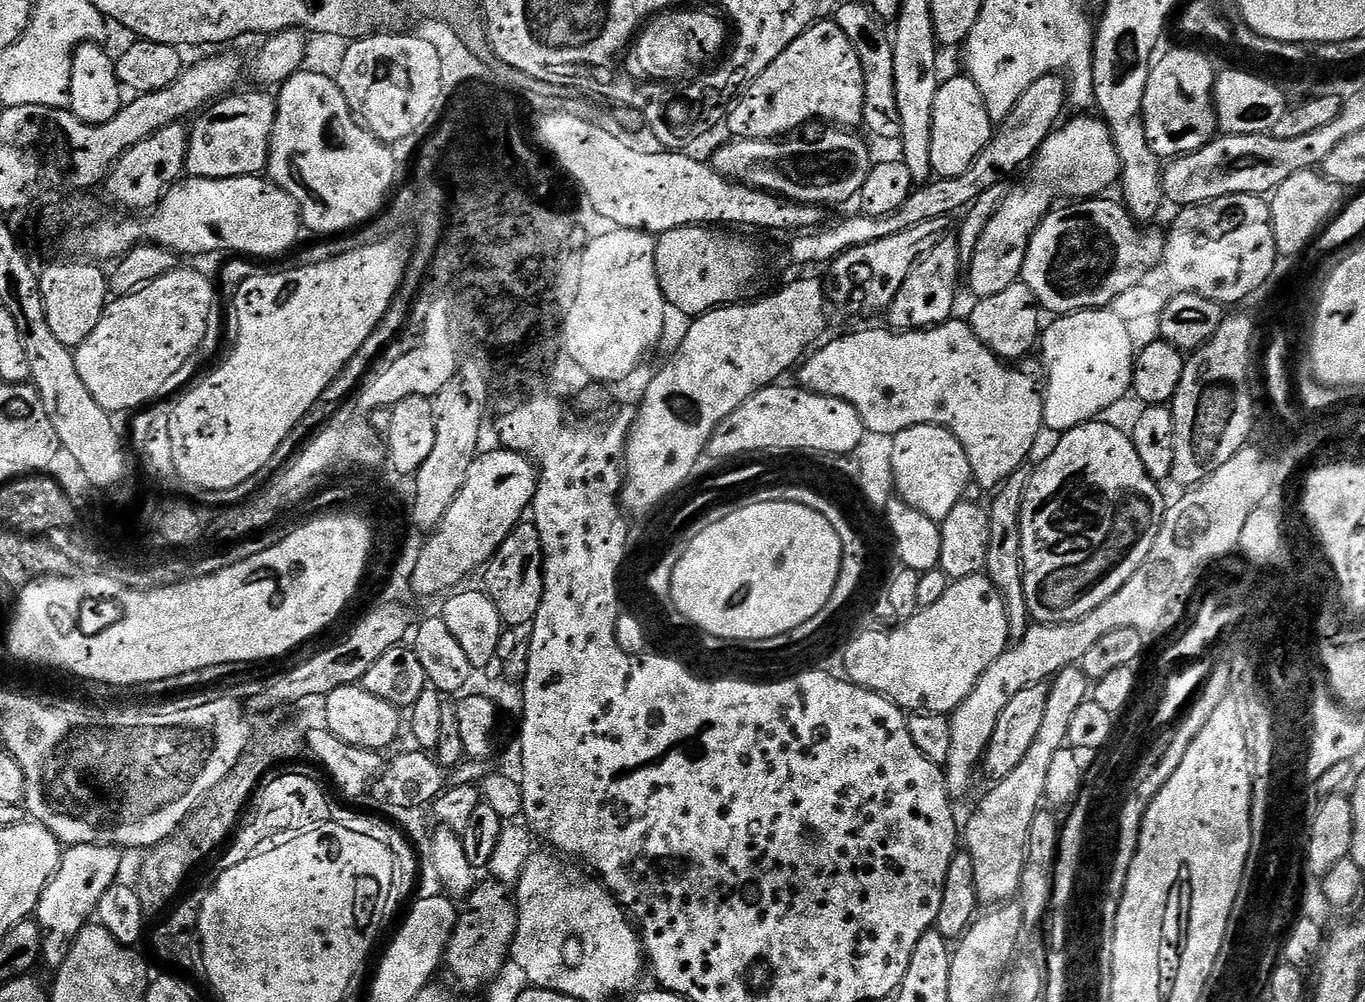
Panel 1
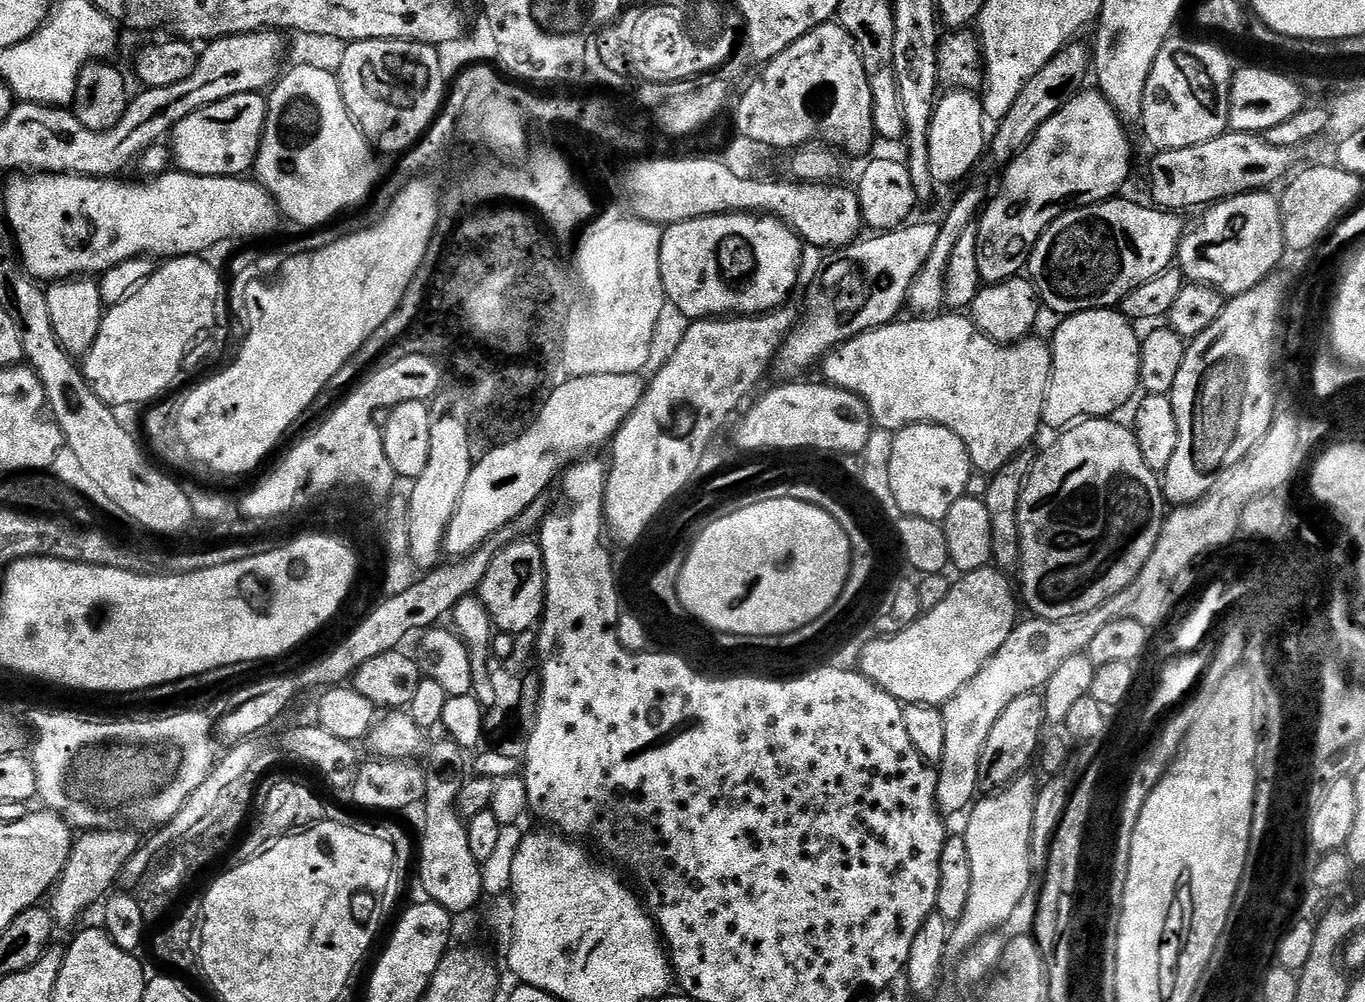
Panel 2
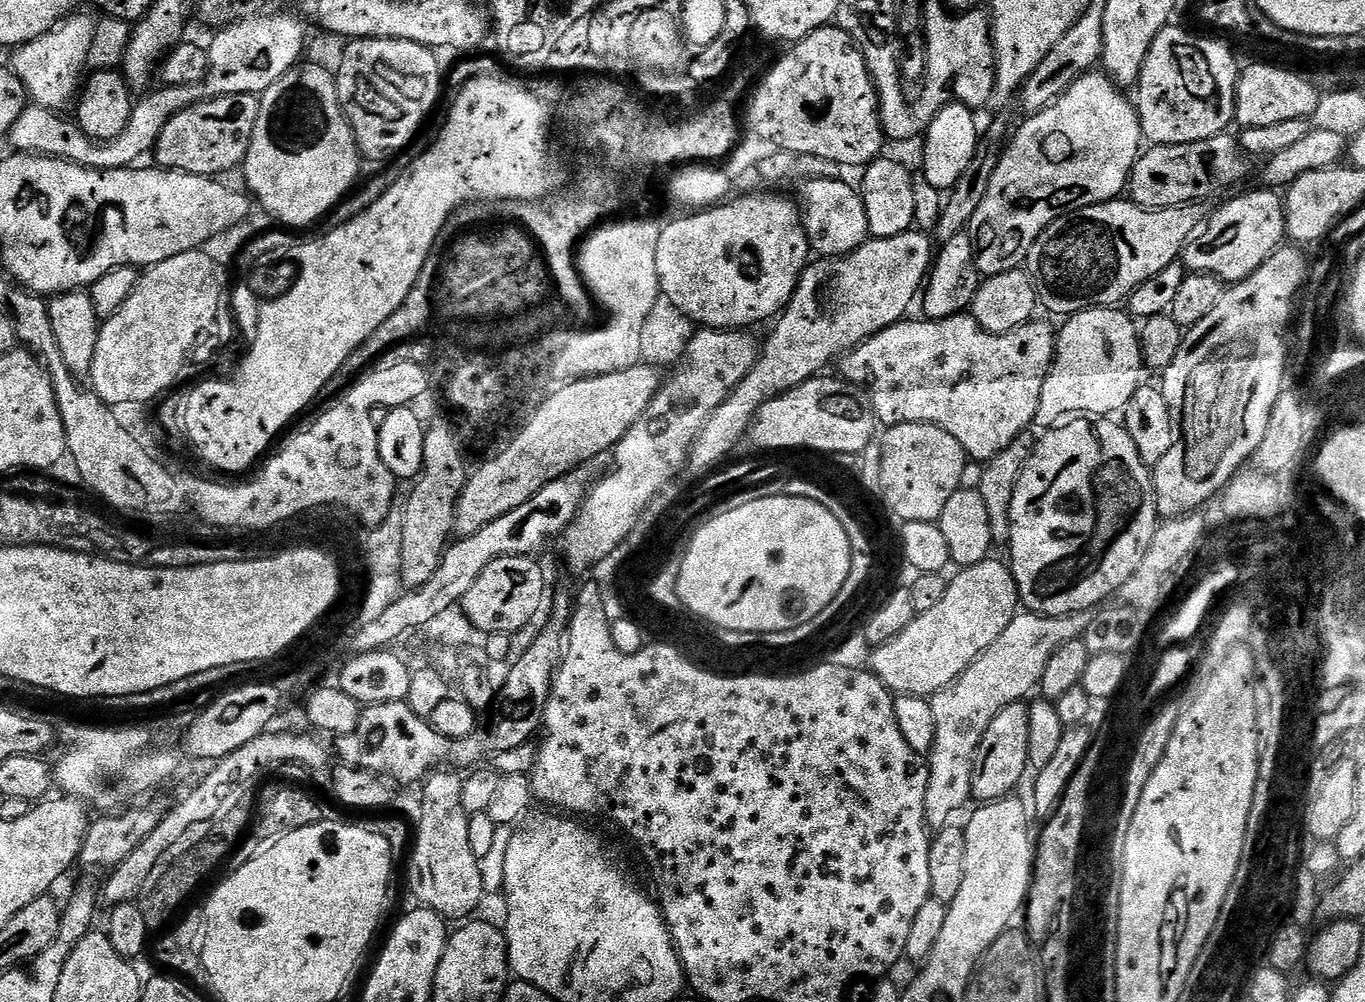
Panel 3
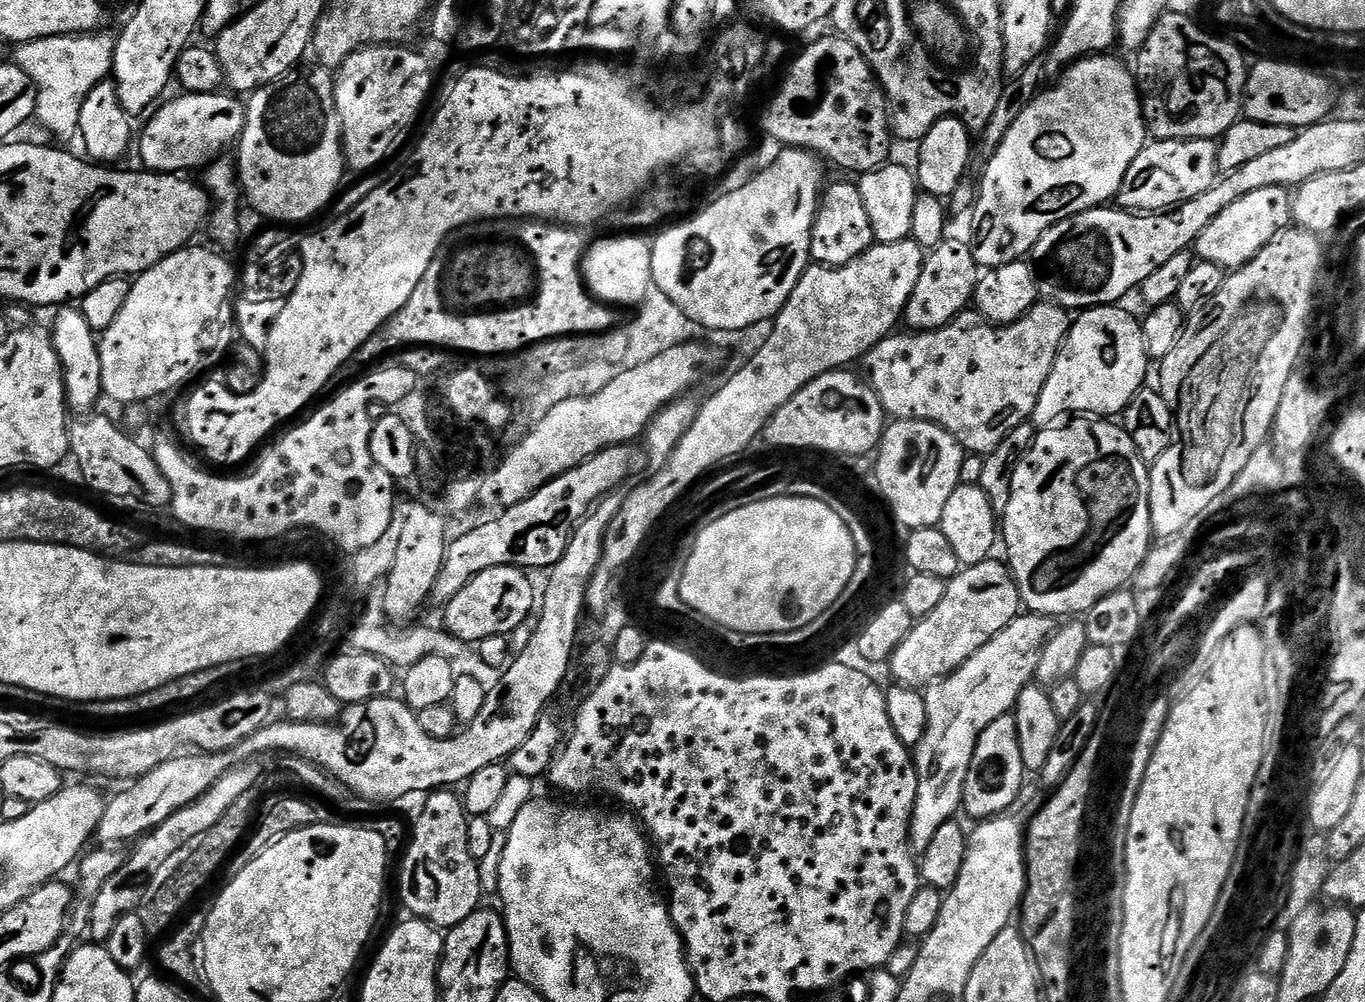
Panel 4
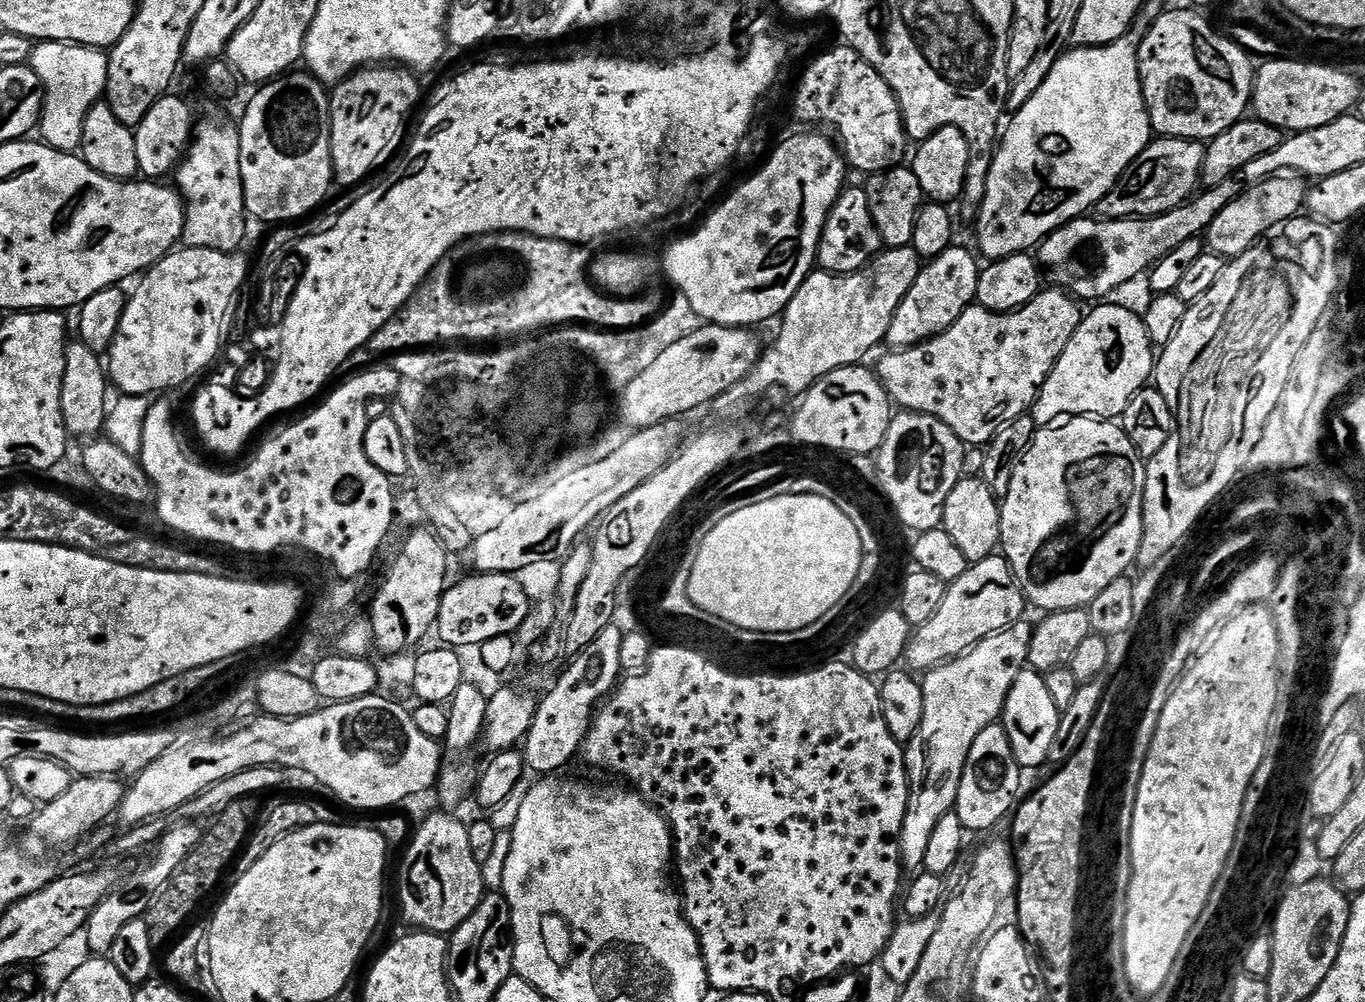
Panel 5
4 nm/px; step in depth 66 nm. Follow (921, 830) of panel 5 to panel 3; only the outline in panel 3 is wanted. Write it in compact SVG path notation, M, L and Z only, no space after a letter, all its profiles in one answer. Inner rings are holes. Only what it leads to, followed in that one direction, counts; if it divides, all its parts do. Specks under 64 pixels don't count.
M1021 611L1002 630L998 642L984 651L953 684L931 697L934 710L934 746L928 766L926 786L926 824L939 830L964 803L972 800L972 767L978 746L994 718L1011 704L1021 703L1040 686L1050 658L1068 640L1079 640L1087 630L1093 613L1075 612L1069 616L1041 616Z

